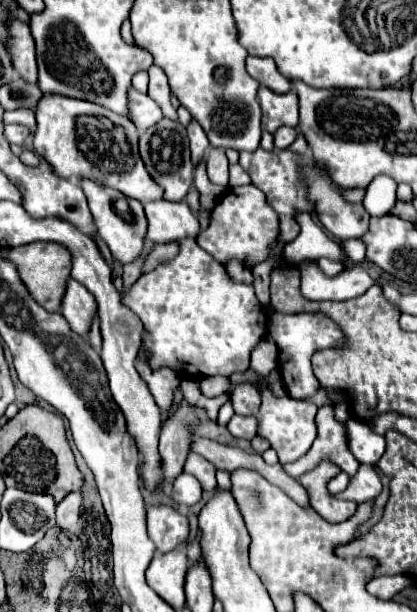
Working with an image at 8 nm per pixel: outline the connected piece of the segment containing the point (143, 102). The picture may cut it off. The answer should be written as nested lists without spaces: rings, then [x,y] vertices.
[[[131,88],[129,92],[129,108],[131,108],[133,124],[139,130],[147,130],[155,126],[159,120],[163,120],[163,112],[159,104],[155,104],[155,100],[149,94],[141,94],[135,88]]]

